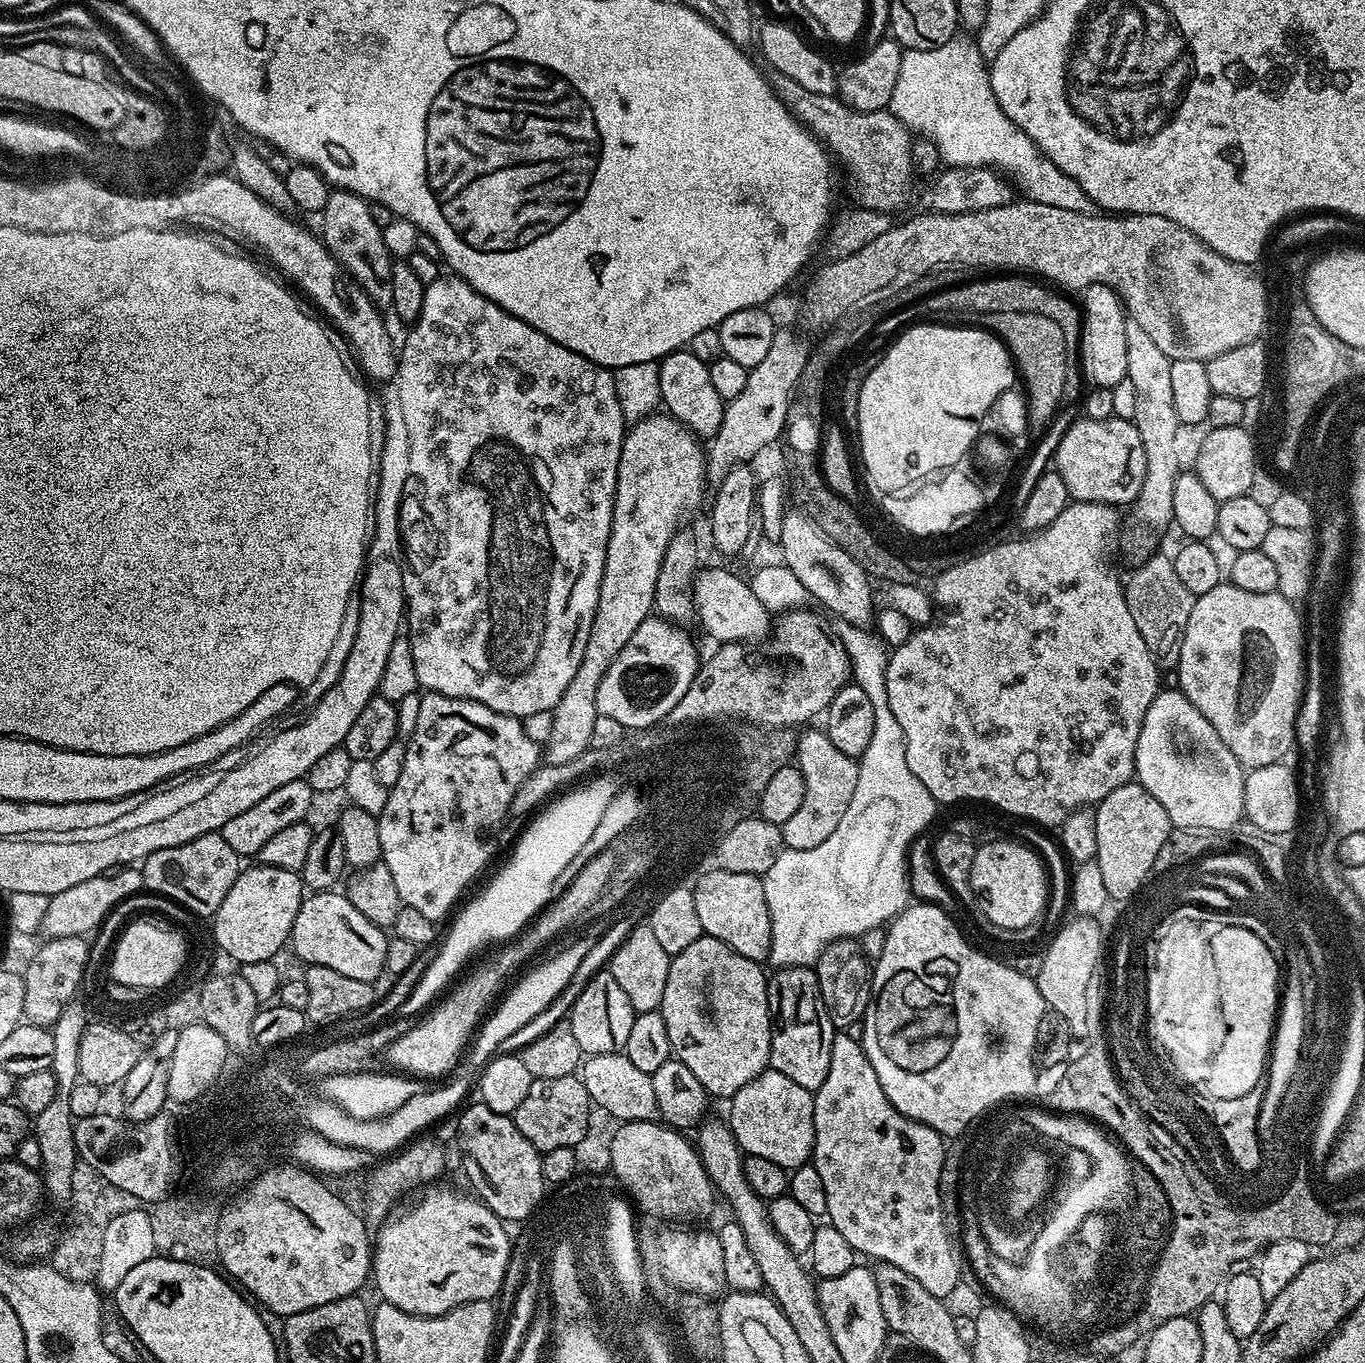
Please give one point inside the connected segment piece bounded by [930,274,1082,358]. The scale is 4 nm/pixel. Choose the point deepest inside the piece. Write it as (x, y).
(1002, 292)

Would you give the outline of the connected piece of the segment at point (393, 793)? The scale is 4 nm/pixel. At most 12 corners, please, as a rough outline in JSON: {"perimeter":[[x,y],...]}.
{"perimeter":[[424,692],[378,817],[440,922],[542,763],[517,717]]}

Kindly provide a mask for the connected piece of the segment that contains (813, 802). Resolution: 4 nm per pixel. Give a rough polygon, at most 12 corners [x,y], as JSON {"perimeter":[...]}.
{"perimeter":[[827,731],[796,737],[802,804],[782,825],[784,848],[834,834],[859,763]]}

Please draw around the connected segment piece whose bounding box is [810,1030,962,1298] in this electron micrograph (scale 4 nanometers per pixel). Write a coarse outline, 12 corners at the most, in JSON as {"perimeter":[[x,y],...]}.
{"perimeter":[[847,1031],[814,1093],[810,1163],[861,1257],[930,1294],[962,1280],[940,1150]]}

